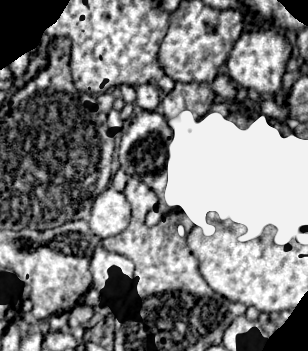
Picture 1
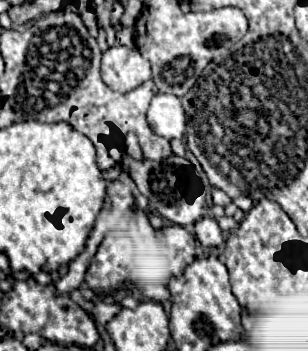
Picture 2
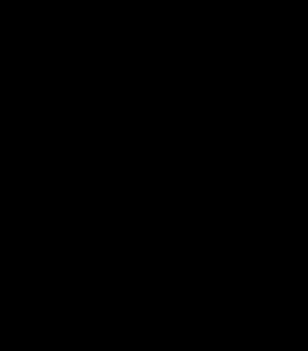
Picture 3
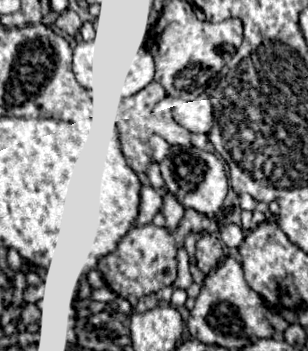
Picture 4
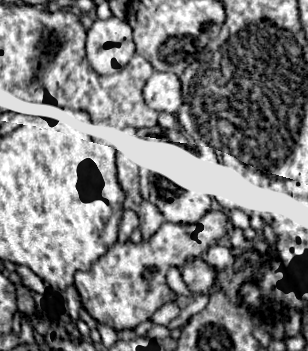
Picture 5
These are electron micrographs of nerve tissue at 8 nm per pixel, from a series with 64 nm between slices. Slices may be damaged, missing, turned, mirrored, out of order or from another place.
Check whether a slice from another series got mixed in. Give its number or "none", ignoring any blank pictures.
none

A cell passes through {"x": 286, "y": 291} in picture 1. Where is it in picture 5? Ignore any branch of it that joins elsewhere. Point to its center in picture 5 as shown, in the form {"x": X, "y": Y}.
{"x": 50, "y": 201}

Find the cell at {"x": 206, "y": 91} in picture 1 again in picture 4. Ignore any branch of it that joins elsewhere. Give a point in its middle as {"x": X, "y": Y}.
{"x": 210, "y": 251}

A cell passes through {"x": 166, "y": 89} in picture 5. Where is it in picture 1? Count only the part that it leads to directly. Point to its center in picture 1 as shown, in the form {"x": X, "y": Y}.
{"x": 110, "y": 213}

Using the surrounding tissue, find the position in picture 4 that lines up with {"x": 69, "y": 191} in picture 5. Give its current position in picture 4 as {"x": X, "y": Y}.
{"x": 59, "y": 169}

